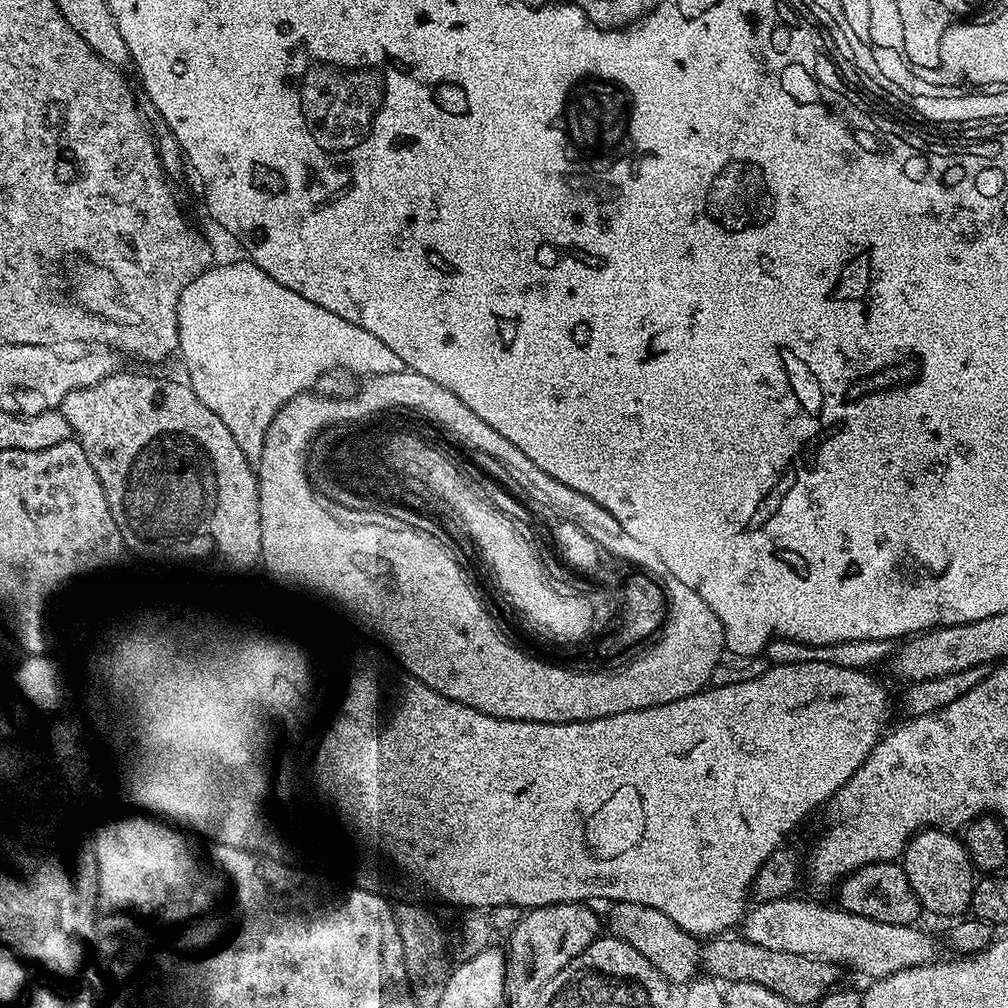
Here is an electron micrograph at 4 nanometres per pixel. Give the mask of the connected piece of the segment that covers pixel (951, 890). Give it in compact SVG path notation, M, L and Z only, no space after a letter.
M939 826L916 833L904 847L902 867L906 878L910 878L910 886L925 913L960 916L971 909L974 869L972 859L968 857L968 851L964 849L963 839L959 835Z

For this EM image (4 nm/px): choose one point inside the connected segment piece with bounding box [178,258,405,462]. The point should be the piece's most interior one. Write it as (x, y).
(249, 345)

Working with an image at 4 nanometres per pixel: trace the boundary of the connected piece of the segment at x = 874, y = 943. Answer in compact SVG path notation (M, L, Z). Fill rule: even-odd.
M789 896L757 903L741 923L743 939L768 950L784 950L845 967L848 965L872 980L888 977L898 970L933 963L937 959L935 940L920 926L876 922L839 906L832 909L796 898Z

